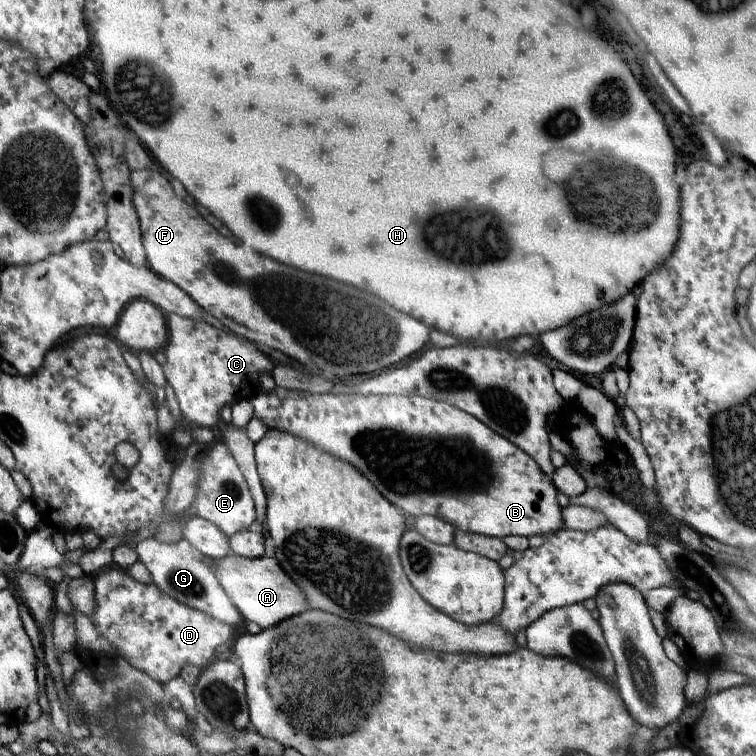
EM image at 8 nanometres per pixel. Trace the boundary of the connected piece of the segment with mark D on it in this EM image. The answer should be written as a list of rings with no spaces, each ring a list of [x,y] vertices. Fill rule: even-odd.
[[[110,568],[108,572],[98,574],[93,584],[96,609],[89,617],[94,628],[120,650],[117,655],[160,684],[176,678],[184,664],[204,669],[216,658],[216,648],[230,645],[237,634],[237,629],[176,602],[154,584],[146,586],[136,582],[121,568]]]

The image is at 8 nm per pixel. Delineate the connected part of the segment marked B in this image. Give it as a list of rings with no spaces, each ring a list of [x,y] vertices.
[[[276,386],[270,392],[258,389],[254,398],[248,400],[252,404],[254,416],[260,418],[268,429],[276,428],[284,432],[290,432],[292,436],[298,436],[306,442],[310,442],[312,446],[320,448],[322,452],[354,466],[386,500],[389,500],[394,506],[397,506],[401,511],[408,512],[412,516],[432,515],[441,518],[451,524],[456,529],[463,530],[469,533],[478,533],[481,535],[504,538],[504,536],[521,536],[528,538],[529,536],[539,535],[542,537],[548,534],[559,533],[560,530],[566,529],[564,522],[562,522],[562,507],[556,500],[558,490],[554,488],[551,477],[546,476],[540,466],[526,454],[518,445],[512,444],[507,438],[496,434],[490,430],[486,424],[480,422],[478,418],[474,418],[467,412],[454,408],[447,402],[438,402],[431,398],[424,398],[423,396],[402,396],[402,395],[370,395],[358,396],[354,394],[298,394],[298,392],[288,392],[284,388]]]

